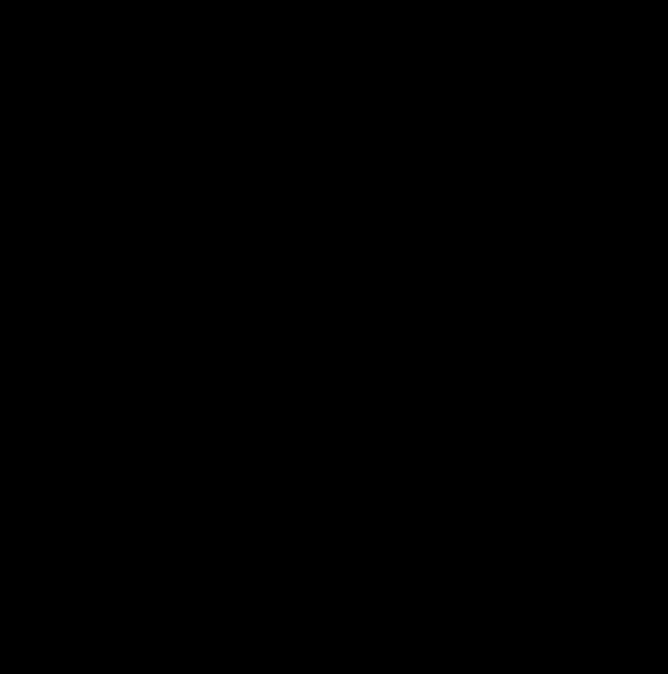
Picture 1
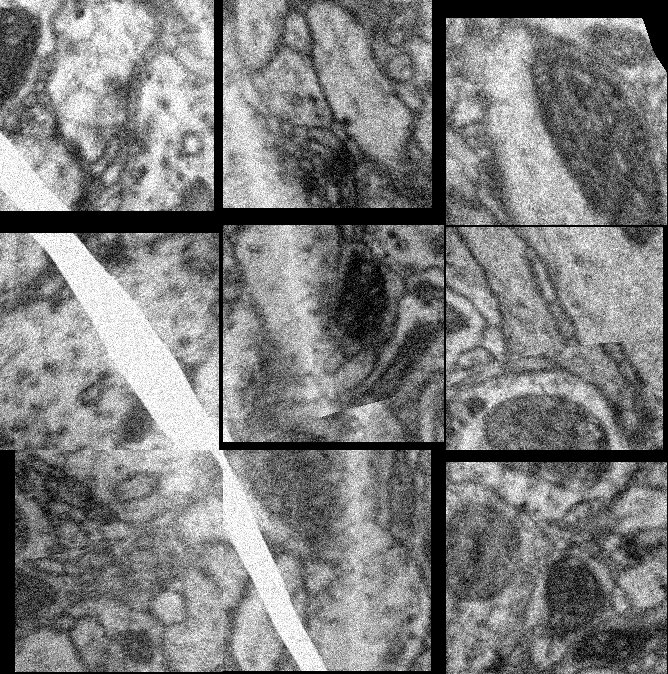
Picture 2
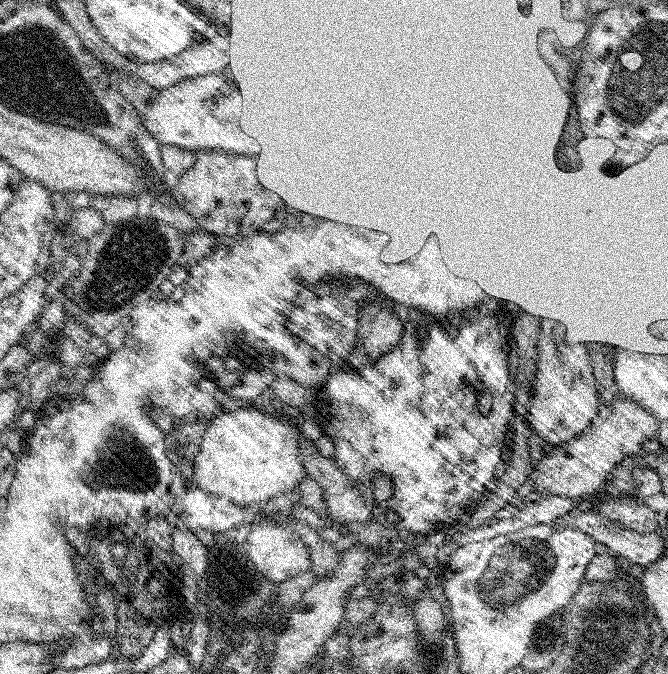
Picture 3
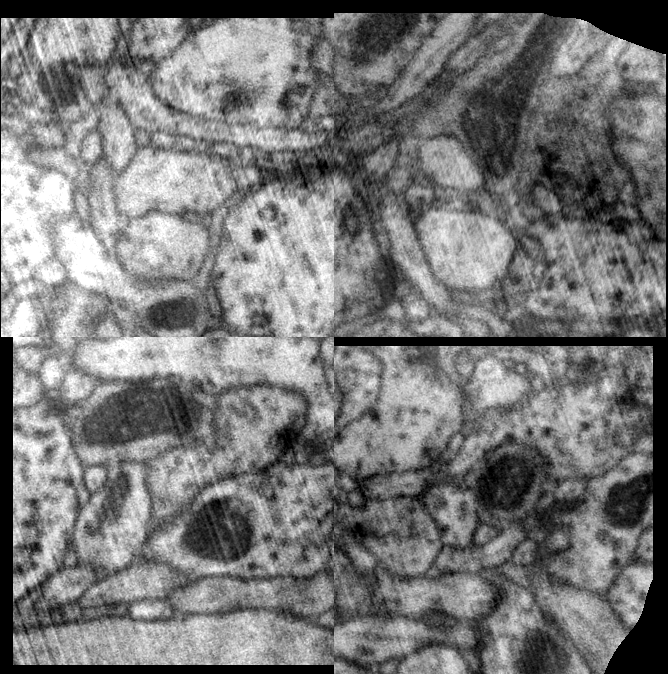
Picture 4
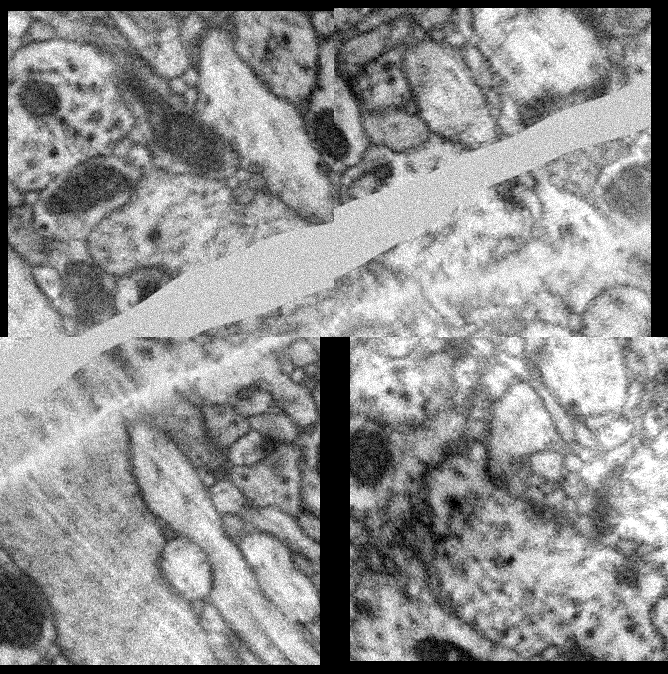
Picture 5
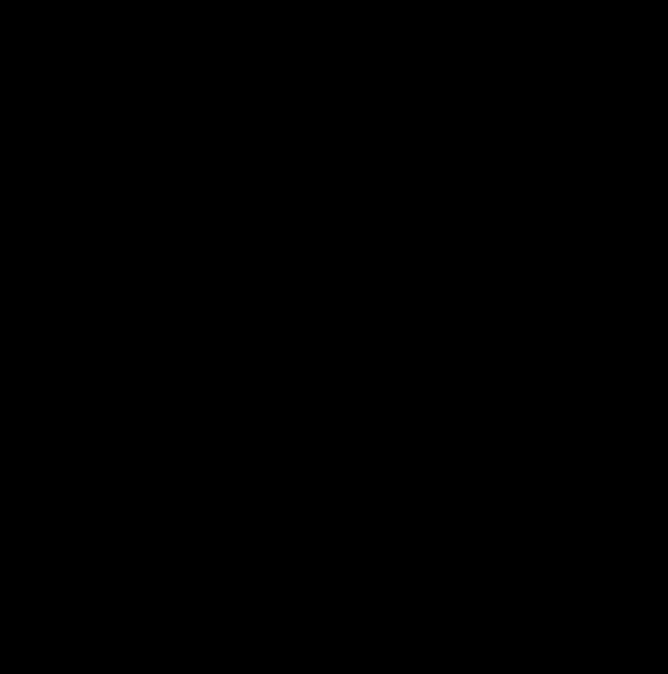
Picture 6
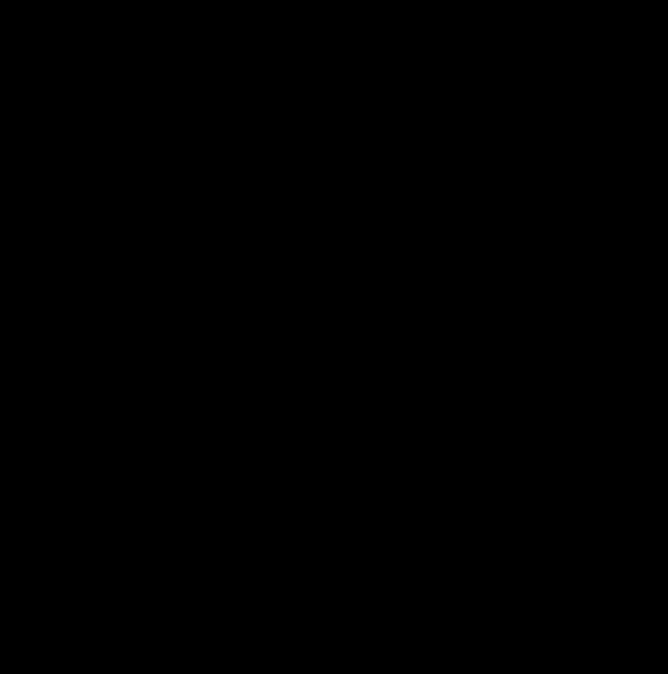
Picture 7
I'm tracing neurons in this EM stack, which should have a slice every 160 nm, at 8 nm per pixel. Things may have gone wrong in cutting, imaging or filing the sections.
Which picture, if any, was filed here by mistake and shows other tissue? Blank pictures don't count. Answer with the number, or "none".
none

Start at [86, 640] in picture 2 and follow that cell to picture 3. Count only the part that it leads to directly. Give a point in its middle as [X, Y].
[642, 548]

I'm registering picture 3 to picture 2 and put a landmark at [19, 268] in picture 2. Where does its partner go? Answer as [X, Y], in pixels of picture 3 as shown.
[288, 457]

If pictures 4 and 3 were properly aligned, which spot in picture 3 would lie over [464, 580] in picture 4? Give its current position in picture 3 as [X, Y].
[134, 145]

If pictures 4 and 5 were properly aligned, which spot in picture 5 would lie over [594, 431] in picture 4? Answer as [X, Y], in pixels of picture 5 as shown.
[505, 588]

